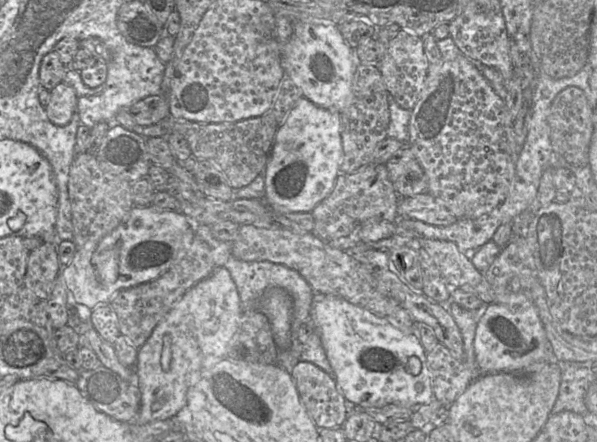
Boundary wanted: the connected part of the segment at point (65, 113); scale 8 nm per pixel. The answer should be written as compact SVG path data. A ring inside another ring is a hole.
M61 82L50 92L50 101L45 107L46 114L53 124L65 126L77 112L76 91L72 86Z

